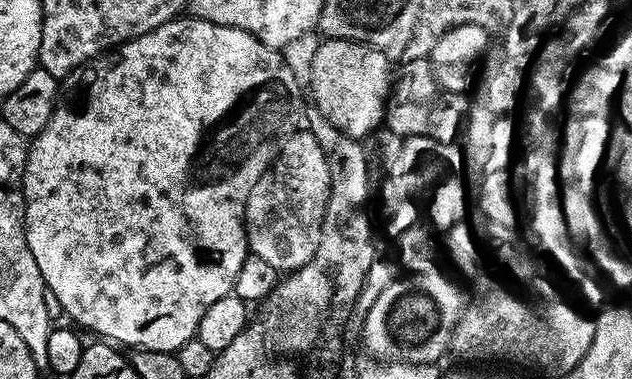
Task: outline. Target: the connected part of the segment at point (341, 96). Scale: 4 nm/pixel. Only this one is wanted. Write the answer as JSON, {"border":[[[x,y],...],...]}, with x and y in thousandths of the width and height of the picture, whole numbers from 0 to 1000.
{"border":[[[522,100],[508,113],[494,153],[492,266],[494,259],[500,266],[498,288],[511,301],[516,317],[522,317],[528,338],[535,338],[543,354],[552,354],[555,364],[581,367],[581,354],[598,340],[609,319],[617,240],[623,224],[622,177],[606,137],[584,121],[581,111],[555,111],[552,100]]]}

